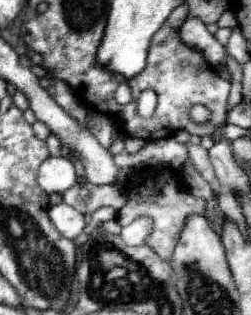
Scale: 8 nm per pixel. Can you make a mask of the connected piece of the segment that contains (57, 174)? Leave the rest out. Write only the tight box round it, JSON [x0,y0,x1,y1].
[37,157,77,195]

